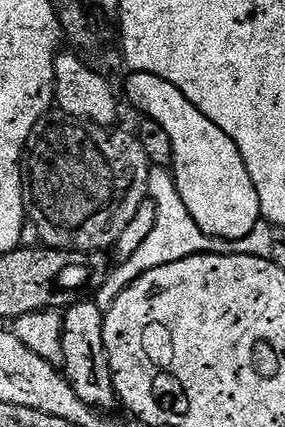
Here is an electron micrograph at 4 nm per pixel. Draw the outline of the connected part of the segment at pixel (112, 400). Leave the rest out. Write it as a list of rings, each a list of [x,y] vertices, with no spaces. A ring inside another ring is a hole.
[[[93,302],[74,304],[63,312],[63,329],[61,330],[61,350],[63,363],[61,371],[73,386],[73,394],[90,407],[100,410],[111,410],[116,407],[115,383],[111,377],[109,358],[105,350],[103,317],[105,313]]]

